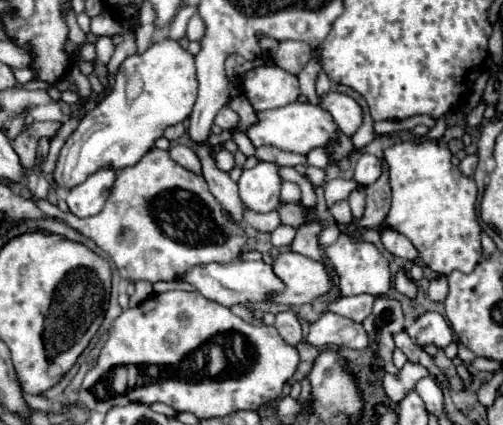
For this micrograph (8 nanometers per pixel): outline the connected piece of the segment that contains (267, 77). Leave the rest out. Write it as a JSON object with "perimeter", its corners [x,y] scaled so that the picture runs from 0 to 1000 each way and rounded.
{"perimeter":[[[517,155],[489,174],[481,216],[489,221],[505,259],[537,259],[584,240],[581,231],[573,231],[581,216],[588,216],[581,193],[592,188],[569,165],[553,155]]]}

